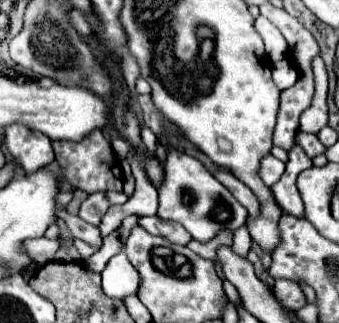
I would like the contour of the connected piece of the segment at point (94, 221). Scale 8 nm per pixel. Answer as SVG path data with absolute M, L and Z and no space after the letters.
M105 191L105 193L93 193L87 197L87 201L81 205L79 209L79 217L85 219L91 225L99 225L99 221L103 219L103 215L107 213L107 209L111 205L121 205L127 201L125 193L117 193L117 191Z

